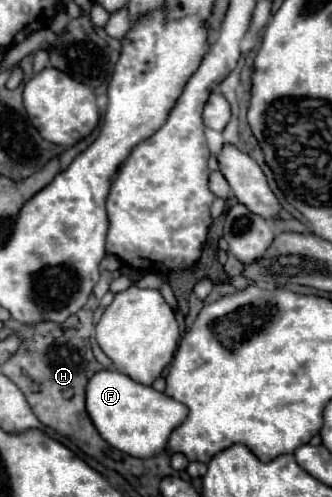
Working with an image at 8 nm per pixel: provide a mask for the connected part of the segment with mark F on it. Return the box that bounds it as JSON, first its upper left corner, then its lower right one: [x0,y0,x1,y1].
[86,371,188,459]

